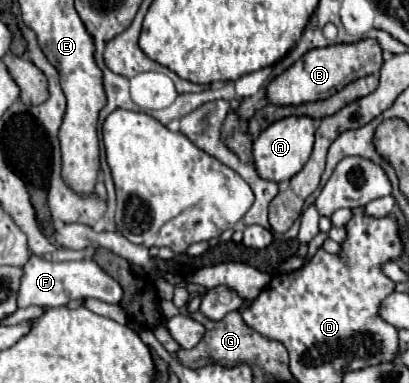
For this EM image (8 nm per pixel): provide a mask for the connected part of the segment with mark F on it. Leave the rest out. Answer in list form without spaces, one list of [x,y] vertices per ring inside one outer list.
[[[30,256],[30,260],[22,266],[24,276],[20,278],[18,292],[18,308],[26,306],[64,306],[70,300],[78,298],[96,298],[108,304],[118,304],[122,298],[120,284],[110,278],[94,260],[78,260],[78,262],[50,262],[42,256]]]

